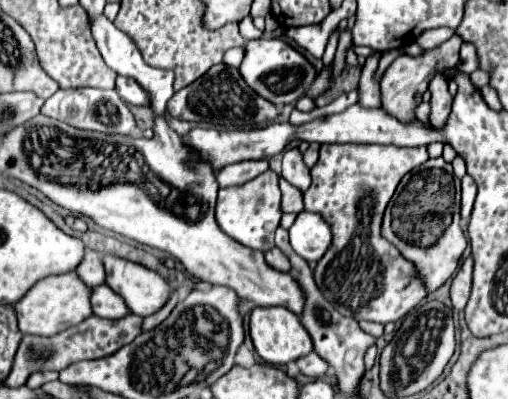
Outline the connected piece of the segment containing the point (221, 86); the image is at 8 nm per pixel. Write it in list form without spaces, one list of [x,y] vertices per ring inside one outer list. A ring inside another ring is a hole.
[[[216,64],[208,70],[208,74],[204,74],[202,78],[198,78],[196,82],[192,82],[190,86],[186,86],[184,90],[176,92],[170,102],[168,102],[168,112],[174,118],[180,120],[188,120],[188,122],[210,122],[216,128],[224,128],[224,130],[254,130],[254,128],[264,128],[270,120],[274,120],[278,116],[278,108],[260,98],[240,76],[238,68],[230,68],[226,64]]]

